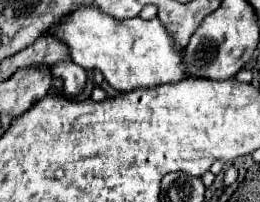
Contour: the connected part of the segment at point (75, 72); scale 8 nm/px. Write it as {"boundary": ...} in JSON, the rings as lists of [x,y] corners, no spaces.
{"boundary":[[[72,61],[54,65],[54,67],[52,67],[52,75],[64,79],[66,95],[70,95],[70,97],[80,95],[80,91],[82,91],[84,85],[86,85],[86,73],[84,73],[84,69],[78,67],[78,65],[72,63]]]}

